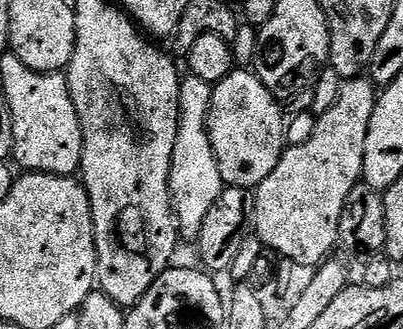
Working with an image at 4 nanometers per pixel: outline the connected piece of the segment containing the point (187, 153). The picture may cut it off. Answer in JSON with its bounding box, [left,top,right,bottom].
[171,74,225,240]

